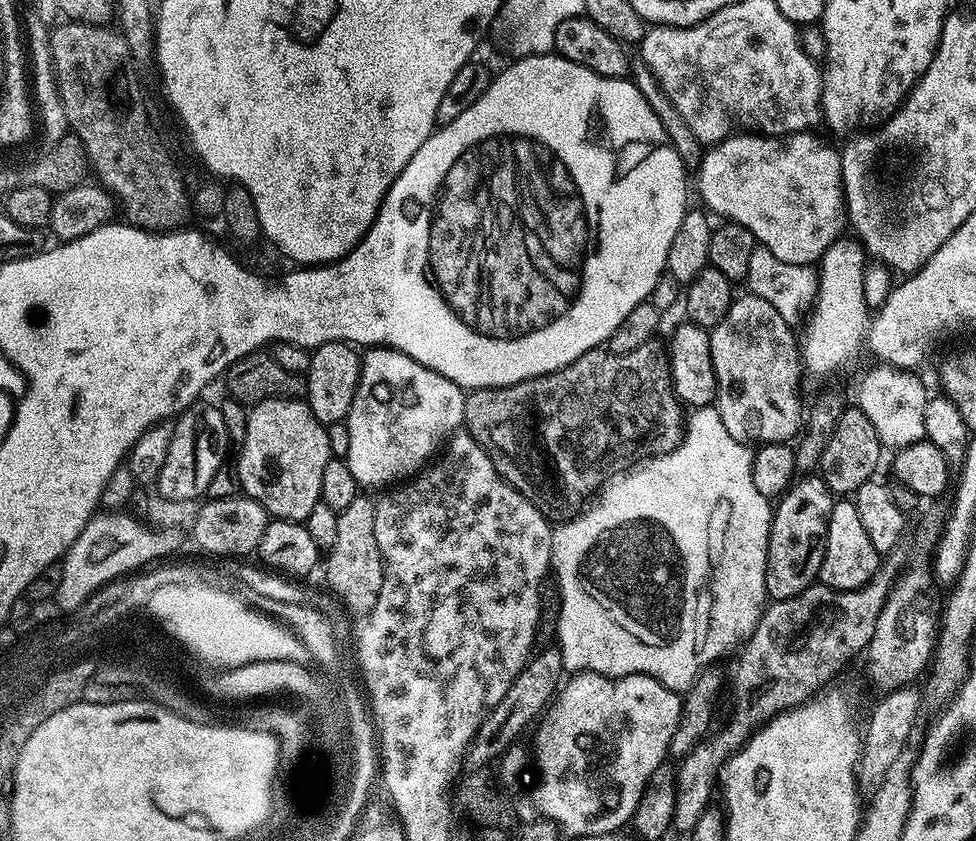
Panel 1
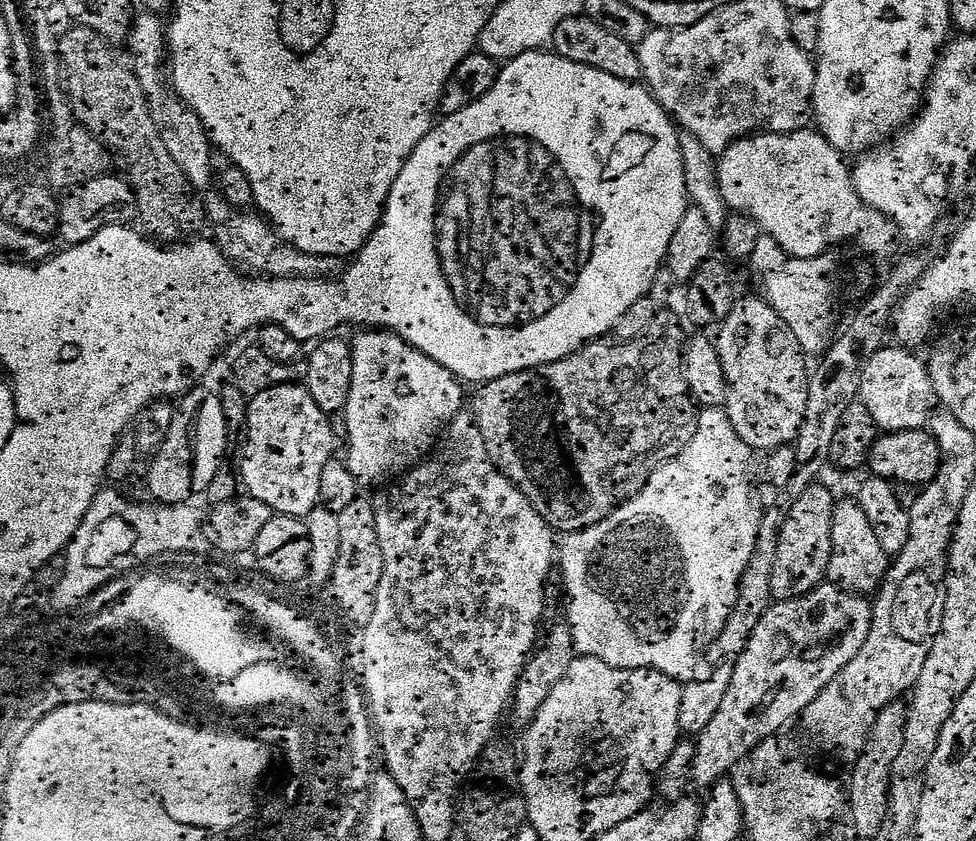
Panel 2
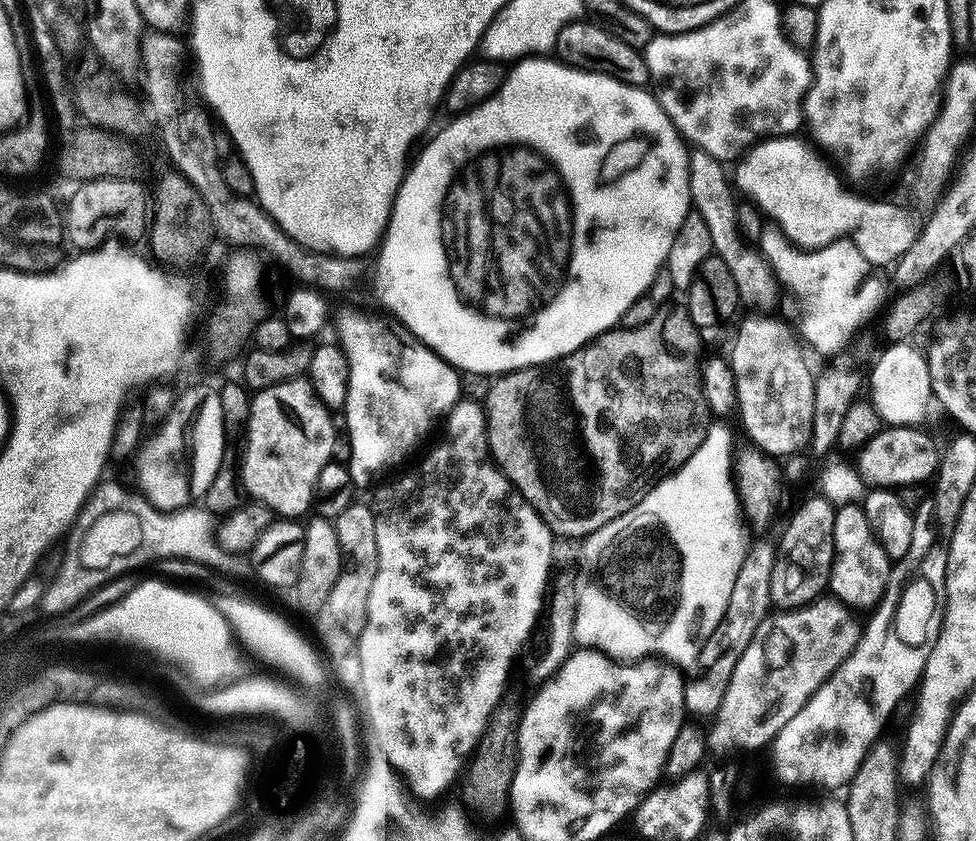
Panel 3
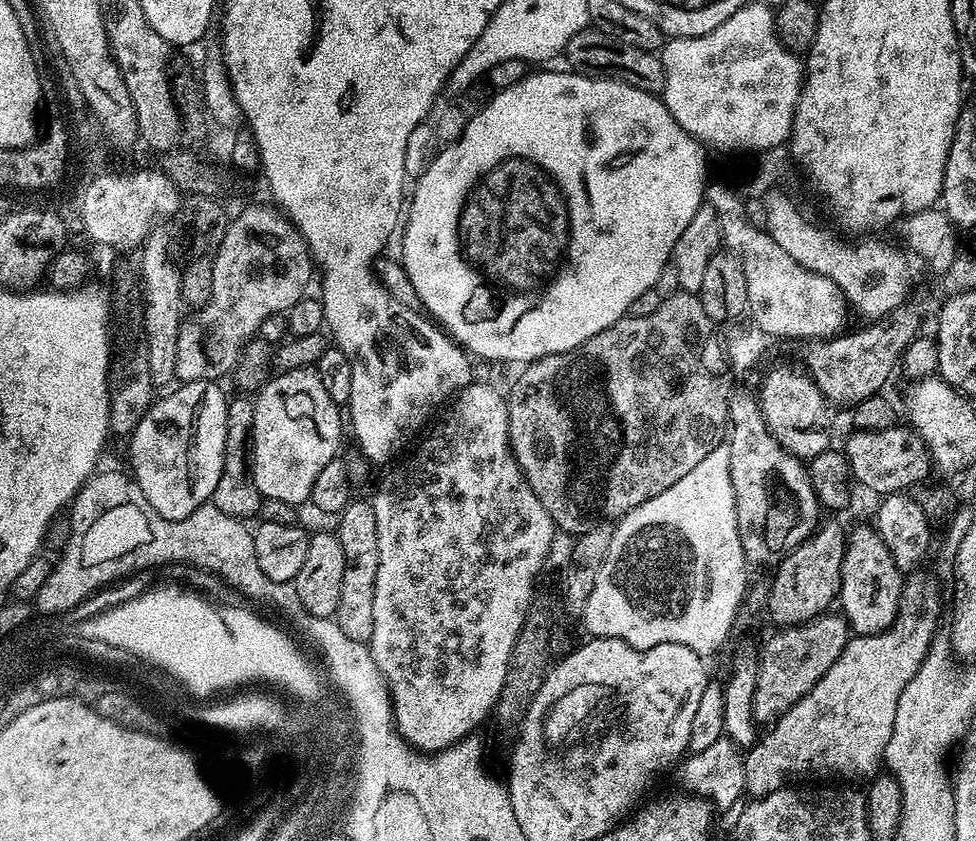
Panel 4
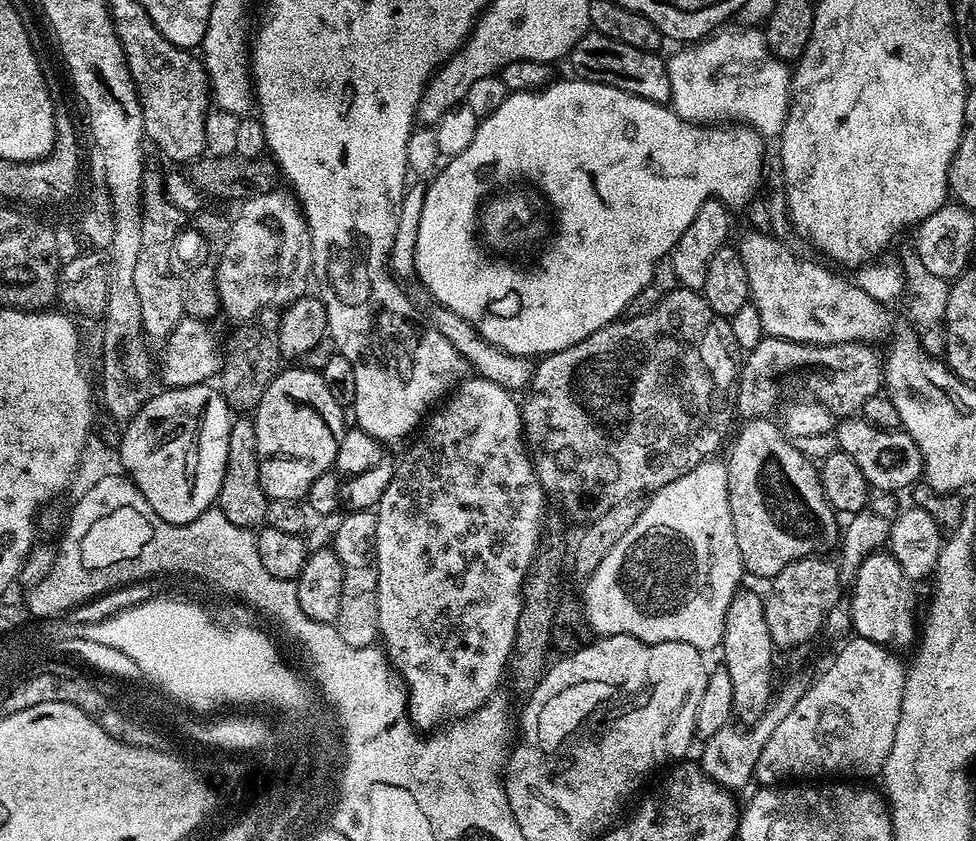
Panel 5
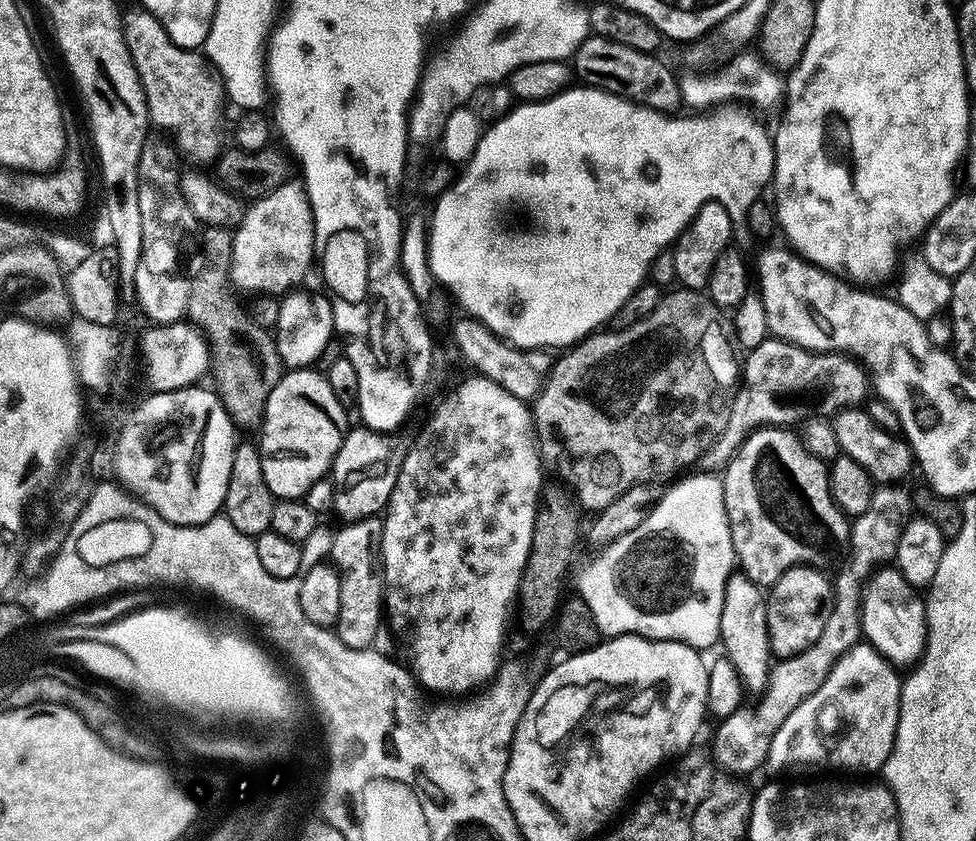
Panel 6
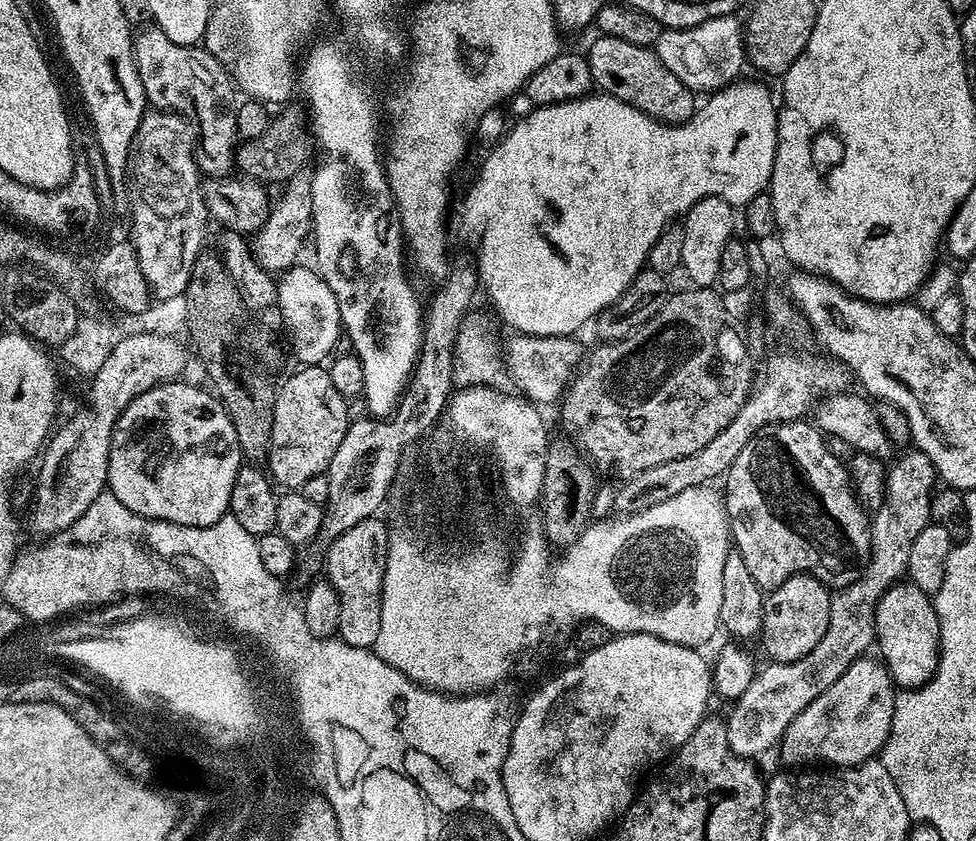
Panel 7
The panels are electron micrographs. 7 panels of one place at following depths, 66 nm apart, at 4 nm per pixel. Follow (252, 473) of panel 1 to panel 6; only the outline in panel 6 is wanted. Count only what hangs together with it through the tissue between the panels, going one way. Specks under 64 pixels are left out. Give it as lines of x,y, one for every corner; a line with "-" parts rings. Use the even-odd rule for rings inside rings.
307,367
283,373
274,390
270,392
265,404
263,423
258,429
262,474
266,478
266,486
270,486
277,500
299,500
306,494
306,490
310,490
310,486
314,486
314,482
325,479
331,473
334,458
350,427
350,421
344,412
347,412
345,405
334,398
334,390
330,390
330,382
323,371

